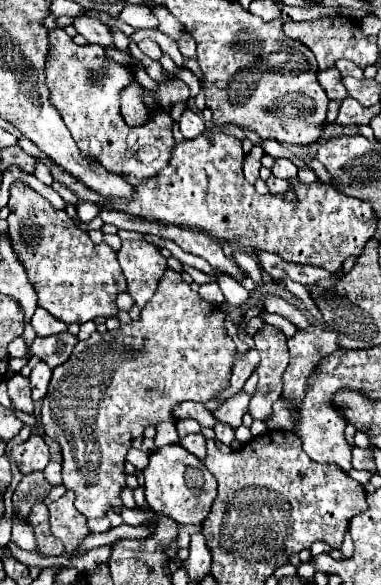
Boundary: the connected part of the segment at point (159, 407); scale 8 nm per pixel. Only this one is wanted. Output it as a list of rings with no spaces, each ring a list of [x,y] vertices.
[[[165,269],[165,275],[159,283],[157,293],[153,295],[153,299],[145,305],[145,309],[141,311],[141,319],[133,321],[131,325],[121,325],[117,331],[105,331],[105,333],[93,333],[87,341],[79,341],[69,357],[69,361],[65,361],[63,365],[53,369],[53,377],[51,377],[51,385],[47,391],[47,397],[43,399],[43,411],[41,411],[41,423],[45,433],[57,441],[61,445],[61,453],[63,453],[63,485],[71,491],[75,491],[75,507],[87,517],[87,519],[95,519],[95,517],[105,517],[109,509],[115,509],[121,505],[121,489],[125,487],[125,455],[131,449],[131,439],[141,437],[143,429],[147,425],[157,425],[161,421],[171,421],[171,405],[179,405],[183,401],[209,401],[215,393],[219,393],[219,389],[227,389],[229,379],[231,379],[231,369],[235,363],[235,343],[233,339],[227,335],[225,329],[225,313],[215,307],[209,305],[207,301],[203,301],[199,297],[199,293],[195,293],[183,279],[181,273],[173,271],[173,269]]]

